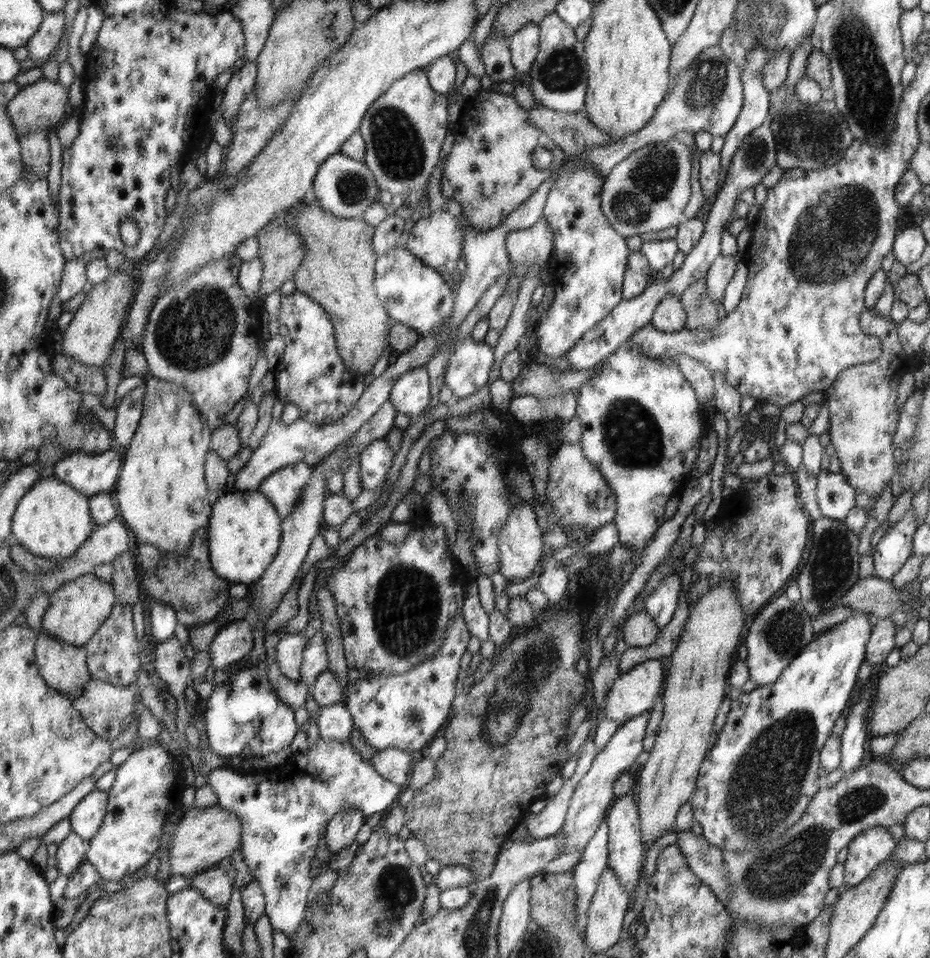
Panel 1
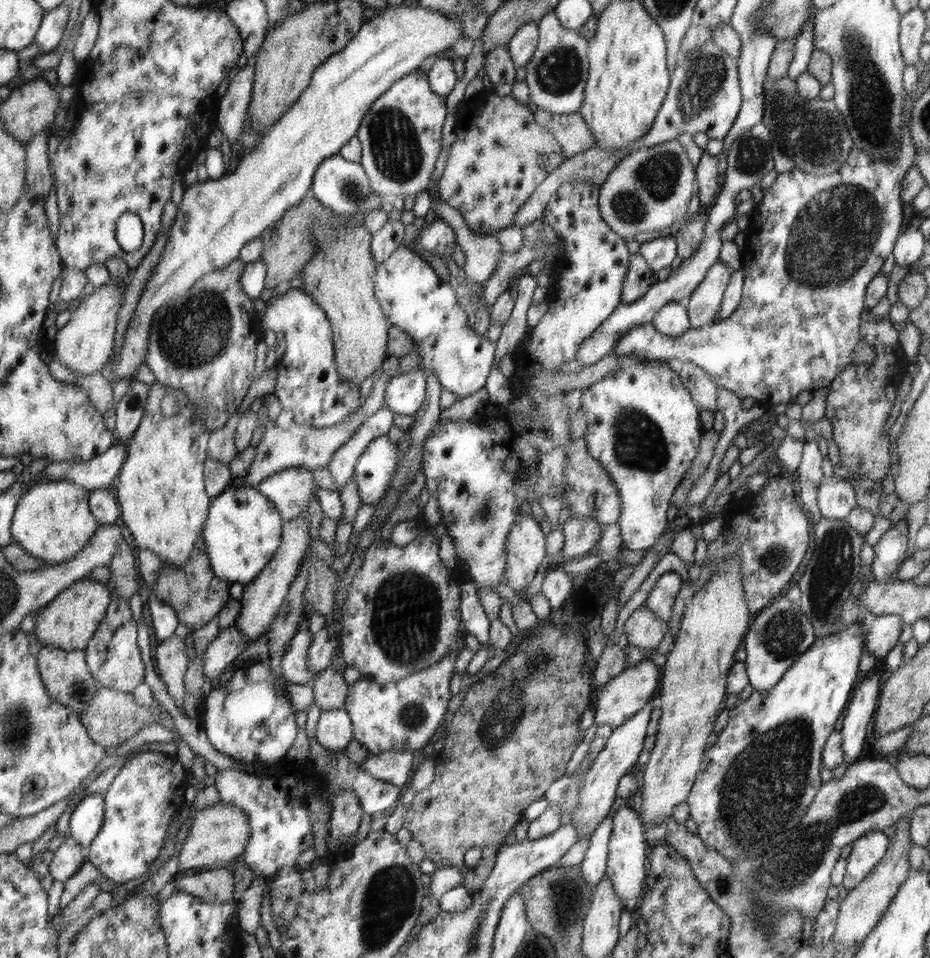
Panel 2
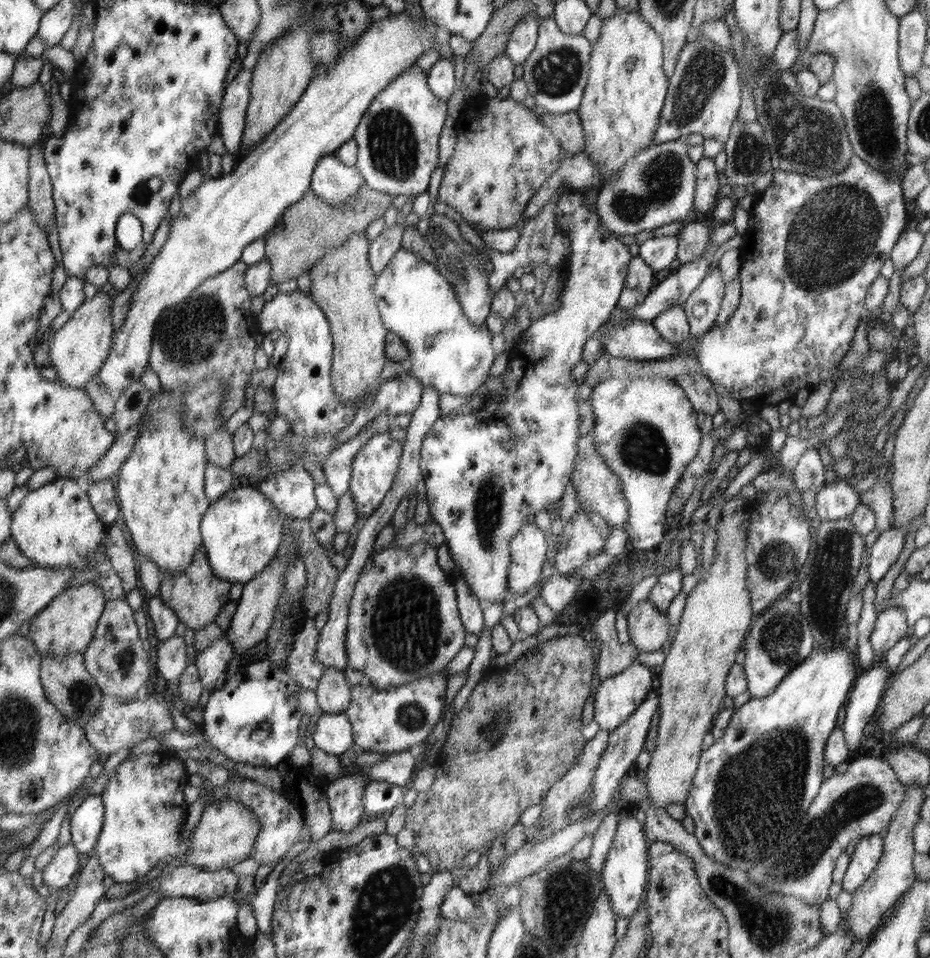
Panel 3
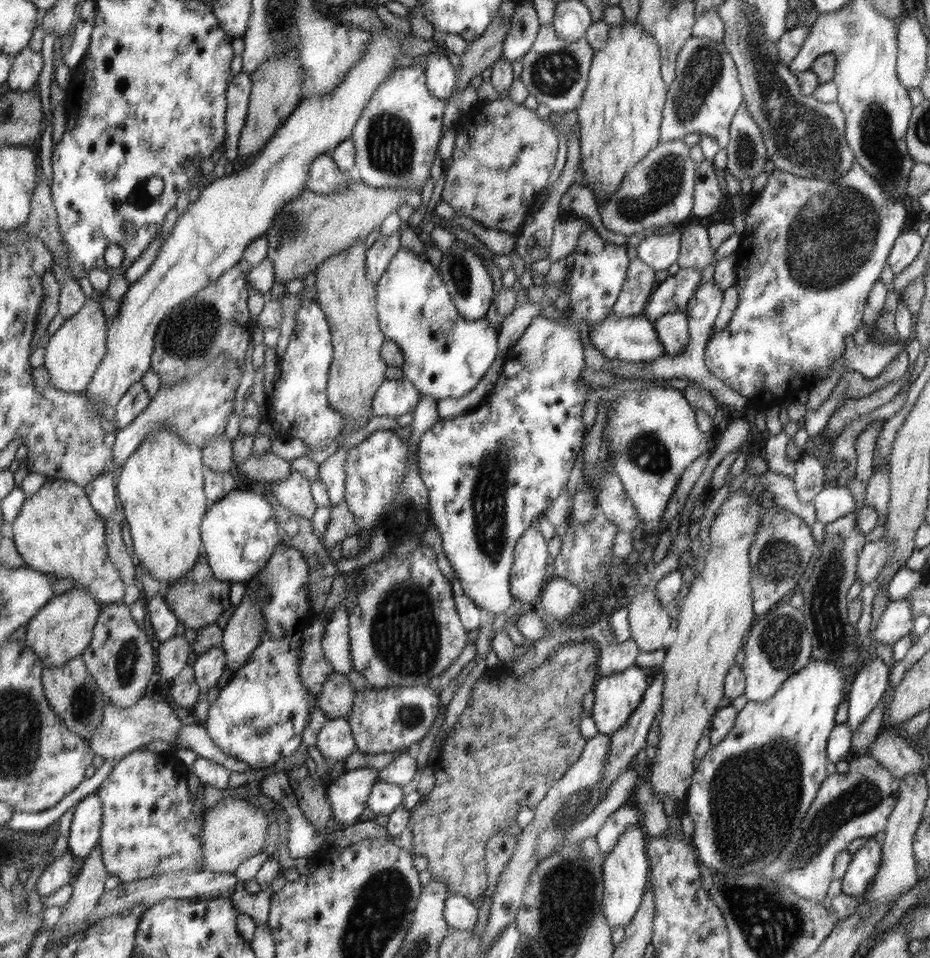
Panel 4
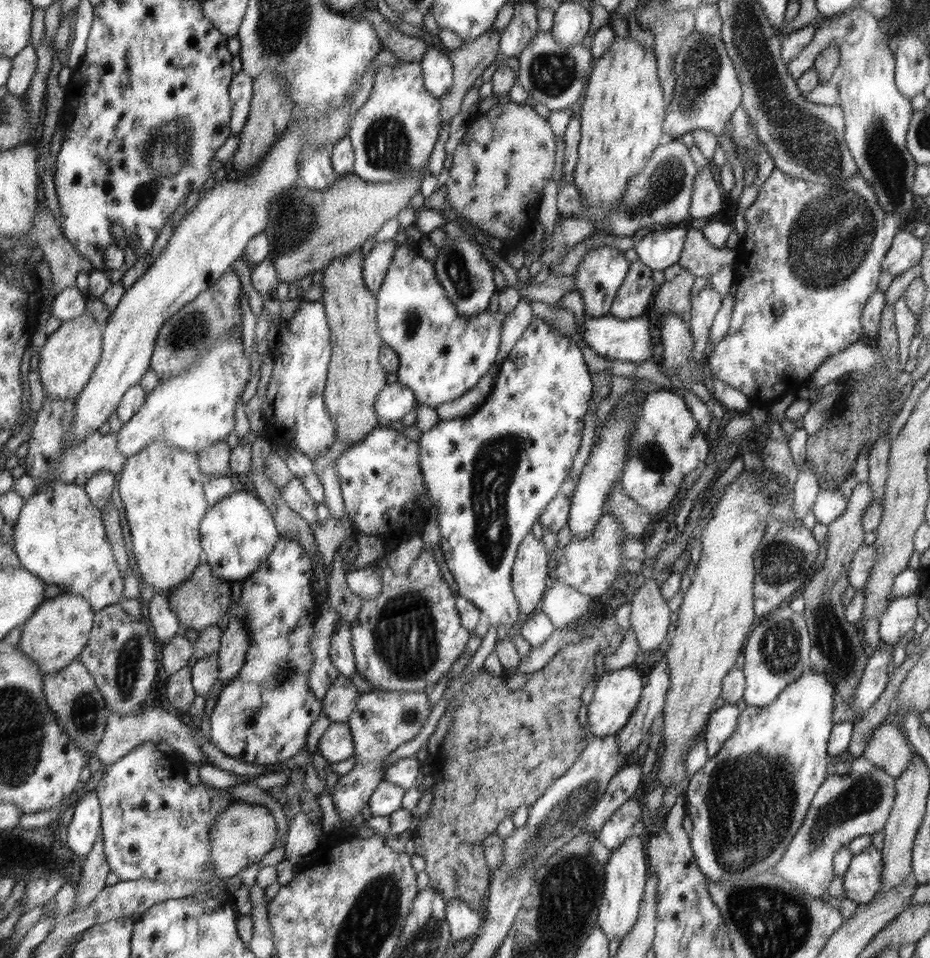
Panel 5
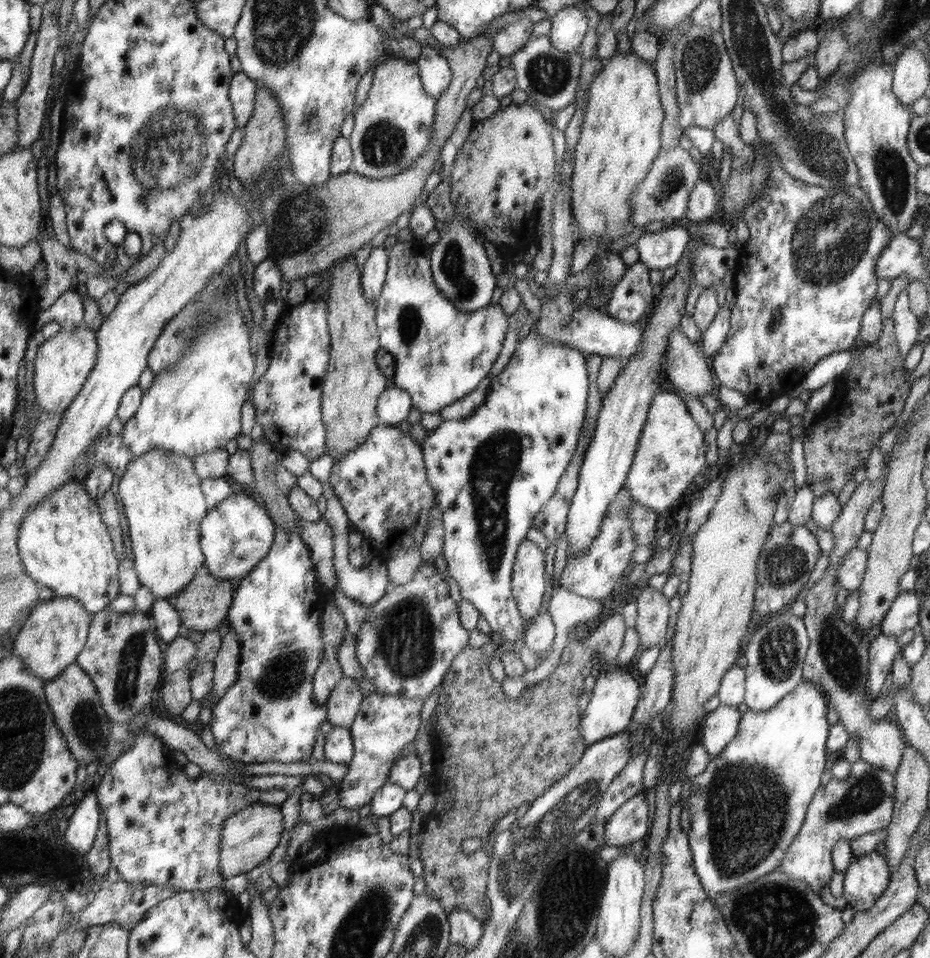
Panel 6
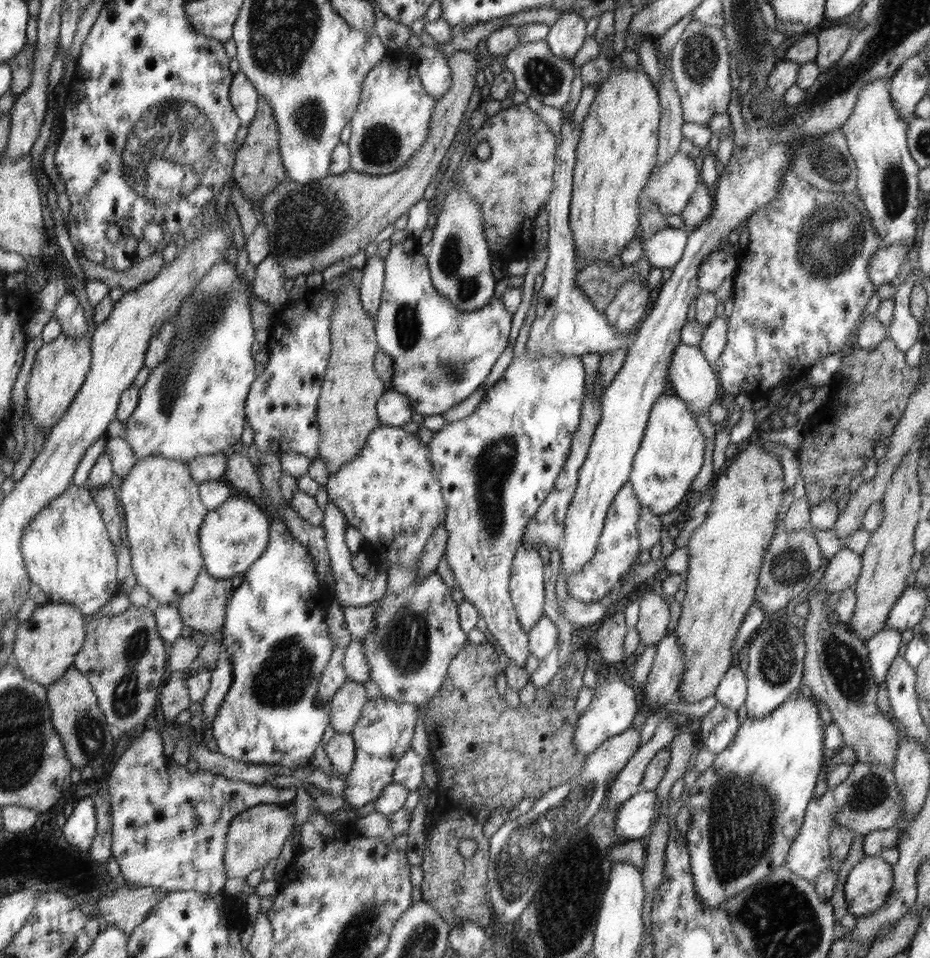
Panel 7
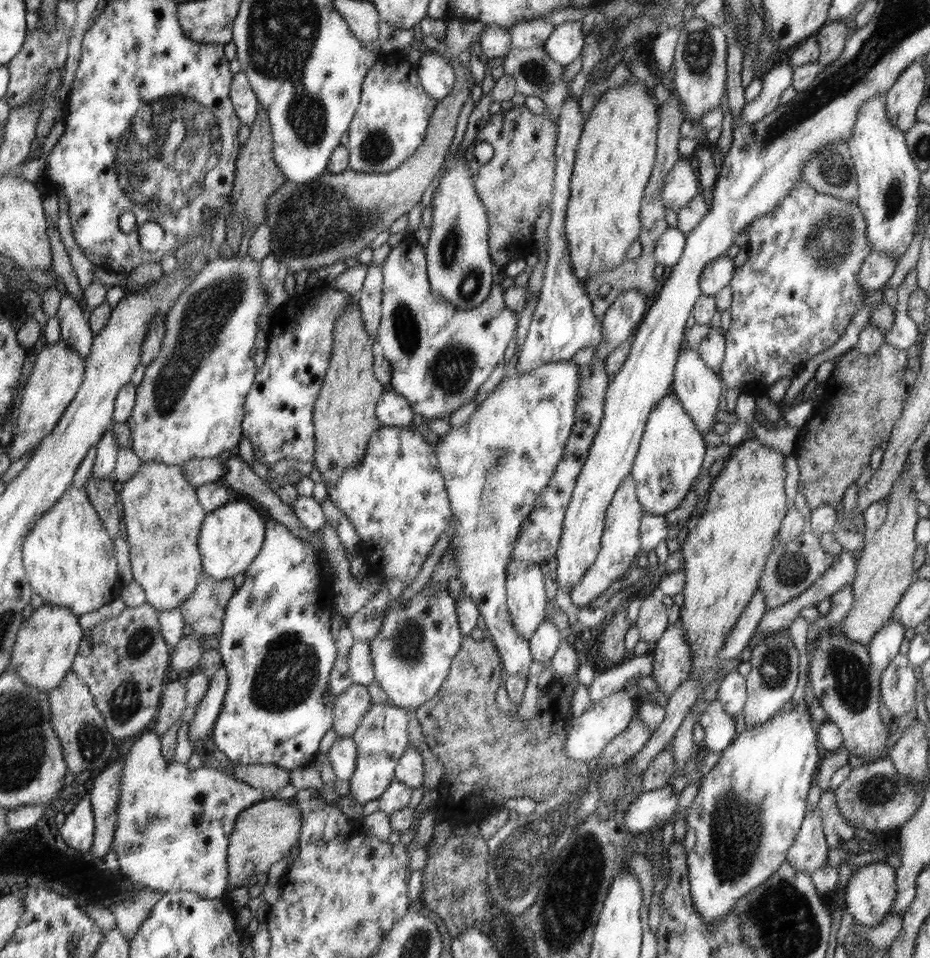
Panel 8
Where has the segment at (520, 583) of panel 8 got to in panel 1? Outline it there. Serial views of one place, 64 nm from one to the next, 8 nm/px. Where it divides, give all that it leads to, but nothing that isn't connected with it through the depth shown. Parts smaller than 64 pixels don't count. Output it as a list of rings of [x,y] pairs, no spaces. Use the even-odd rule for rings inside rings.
[[[521,499],[518,504],[513,504],[509,520],[506,520],[505,527],[500,533],[500,539],[498,539],[498,546],[501,548],[500,574],[505,576],[510,583],[524,582],[540,562],[542,544],[545,543],[540,530],[538,530],[536,512],[532,510],[532,506],[526,500]]]

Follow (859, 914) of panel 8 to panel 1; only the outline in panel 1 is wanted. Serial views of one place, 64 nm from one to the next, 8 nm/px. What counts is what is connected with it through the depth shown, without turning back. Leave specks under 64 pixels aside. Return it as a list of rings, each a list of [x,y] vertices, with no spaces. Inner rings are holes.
[[[878,825],[858,833],[850,841],[845,860],[845,882],[848,888],[861,885],[878,866],[895,852],[897,844],[888,827]]]

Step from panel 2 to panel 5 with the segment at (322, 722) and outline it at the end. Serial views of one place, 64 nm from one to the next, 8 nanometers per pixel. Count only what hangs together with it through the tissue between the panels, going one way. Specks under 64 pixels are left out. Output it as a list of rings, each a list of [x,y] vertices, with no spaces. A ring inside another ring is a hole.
[[[347,722],[332,723],[320,737],[319,753],[332,764],[338,764],[353,755],[354,743]]]

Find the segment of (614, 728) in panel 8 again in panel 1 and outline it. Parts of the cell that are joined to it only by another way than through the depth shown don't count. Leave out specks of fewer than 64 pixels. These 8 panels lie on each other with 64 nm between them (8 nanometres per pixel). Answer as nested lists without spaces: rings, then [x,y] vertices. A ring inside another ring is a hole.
[[[650,659],[646,662],[633,665],[633,667],[625,674],[619,674],[614,685],[610,687],[610,692],[606,696],[604,708],[598,710],[597,722],[604,717],[618,722],[618,726],[626,721],[632,720],[634,717],[649,712],[654,704],[654,700],[658,698],[658,694],[662,694],[662,688],[665,688],[664,666],[659,659]]]

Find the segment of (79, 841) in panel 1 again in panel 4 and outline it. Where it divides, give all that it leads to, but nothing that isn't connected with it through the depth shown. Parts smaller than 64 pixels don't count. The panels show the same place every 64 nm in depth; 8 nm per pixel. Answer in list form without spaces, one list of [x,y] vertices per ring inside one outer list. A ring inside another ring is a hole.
[[[67,850],[58,855],[58,857],[46,867],[44,872],[40,874],[40,878],[38,878],[36,884],[36,889],[40,897],[41,895],[54,895],[62,886],[69,884],[74,862],[76,862],[76,856]]]

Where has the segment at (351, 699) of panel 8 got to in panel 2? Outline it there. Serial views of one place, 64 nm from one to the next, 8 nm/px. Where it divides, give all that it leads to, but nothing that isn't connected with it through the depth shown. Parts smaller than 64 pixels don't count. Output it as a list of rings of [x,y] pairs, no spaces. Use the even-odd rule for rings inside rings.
[[[332,666],[315,676],[312,690],[314,702],[322,711],[341,709],[349,698],[342,672],[336,671]]]

